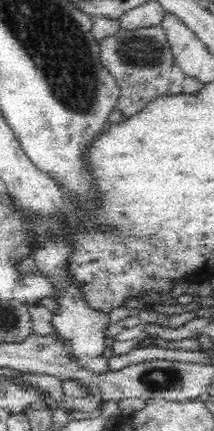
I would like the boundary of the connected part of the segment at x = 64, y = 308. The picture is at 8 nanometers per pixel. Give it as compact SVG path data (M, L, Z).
M69 286L62 297L62 300L57 300L60 308L54 311L55 333L67 342L65 347L77 356L79 366L97 374L108 372L108 358L103 354L106 340L104 332L110 325L108 315L88 309L73 286Z

